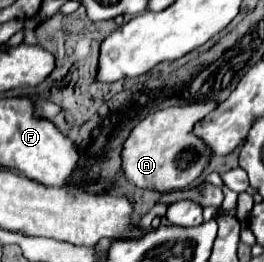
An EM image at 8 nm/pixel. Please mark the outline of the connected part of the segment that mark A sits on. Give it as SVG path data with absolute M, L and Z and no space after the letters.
M212 101L170 107L156 111L140 121L124 141L122 149L122 171L126 179L138 189L156 189L160 193L186 189L194 179L200 177L210 161L210 153L204 147L204 141L192 135L192 127L214 107L216 103Z

